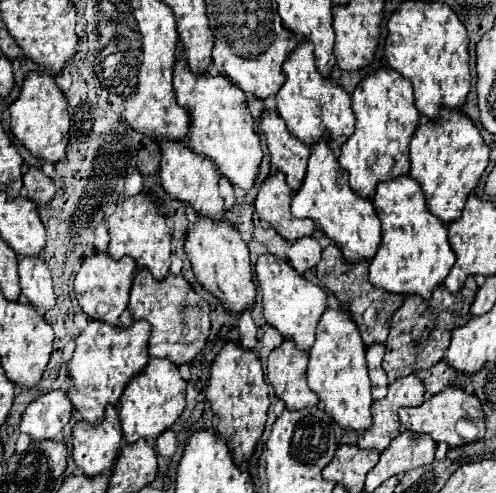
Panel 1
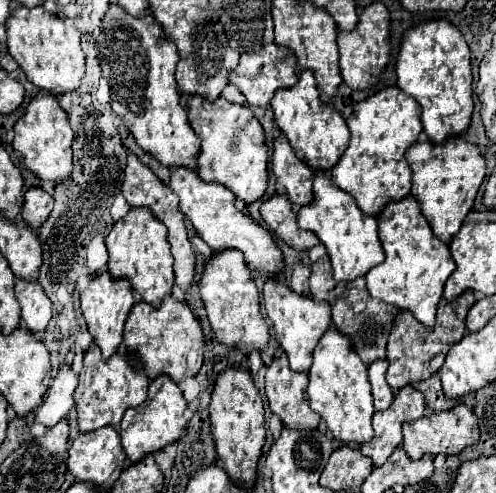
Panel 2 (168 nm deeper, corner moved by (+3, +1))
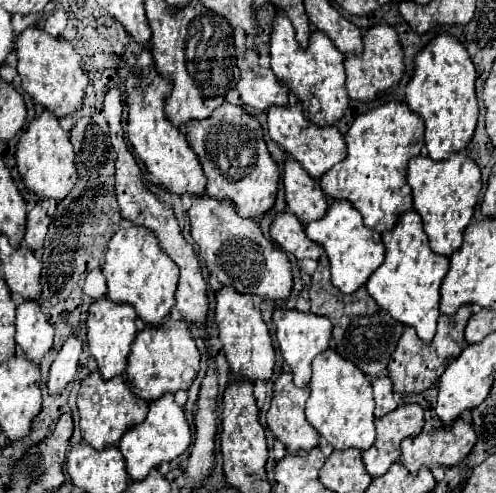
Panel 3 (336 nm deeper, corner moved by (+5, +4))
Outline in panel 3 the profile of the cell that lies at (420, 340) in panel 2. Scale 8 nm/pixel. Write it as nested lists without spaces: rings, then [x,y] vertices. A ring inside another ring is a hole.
[[[461,306],[451,316],[445,316],[445,314],[439,316],[437,332],[435,332],[431,342],[423,342],[417,336],[415,328],[407,326],[403,336],[399,338],[397,348],[391,354],[391,360],[389,360],[389,366],[387,366],[389,378],[393,382],[393,390],[399,392],[399,394],[411,394],[411,392],[423,392],[429,386],[433,386],[437,382],[437,378],[443,374],[443,368],[447,368],[447,364],[455,356],[459,356],[459,352],[463,350],[463,346],[465,346],[463,330],[465,330],[465,324],[467,324],[469,316],[471,316],[471,306]]]

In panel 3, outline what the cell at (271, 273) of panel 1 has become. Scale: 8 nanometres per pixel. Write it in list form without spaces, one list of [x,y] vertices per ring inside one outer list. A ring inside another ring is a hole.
[[[275,308],[273,322],[277,326],[277,344],[281,348],[281,356],[291,366],[295,384],[307,386],[311,378],[311,360],[315,358],[315,354],[323,352],[329,346],[331,322],[325,316],[317,316],[311,312],[299,312],[299,310],[287,310],[287,308]]]

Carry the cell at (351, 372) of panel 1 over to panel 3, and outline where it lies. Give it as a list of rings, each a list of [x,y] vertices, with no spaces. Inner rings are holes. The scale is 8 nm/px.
[[[327,348],[319,356],[315,356],[311,368],[313,368],[313,376],[309,382],[311,396],[305,406],[305,416],[309,424],[319,432],[319,436],[323,436],[337,450],[371,448],[375,442],[373,426],[375,402],[369,378],[355,364],[339,356],[333,348]]]

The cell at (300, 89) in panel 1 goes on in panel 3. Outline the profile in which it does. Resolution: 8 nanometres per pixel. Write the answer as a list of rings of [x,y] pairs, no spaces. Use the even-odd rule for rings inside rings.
[[[301,100],[289,106],[271,106],[267,110],[267,124],[271,138],[285,152],[289,152],[307,170],[311,178],[321,178],[329,168],[333,168],[337,162],[341,162],[347,156],[343,134],[335,126],[317,126],[311,120],[307,120],[303,114]]]

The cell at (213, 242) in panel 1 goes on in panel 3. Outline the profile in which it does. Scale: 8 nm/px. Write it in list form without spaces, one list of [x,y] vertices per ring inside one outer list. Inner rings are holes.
[[[221,288],[215,292],[215,324],[219,330],[219,340],[223,342],[225,358],[231,366],[231,372],[237,380],[267,380],[273,374],[275,364],[275,352],[273,352],[273,340],[267,330],[267,324],[261,318],[259,308],[253,302],[253,296],[241,294],[235,288]]]

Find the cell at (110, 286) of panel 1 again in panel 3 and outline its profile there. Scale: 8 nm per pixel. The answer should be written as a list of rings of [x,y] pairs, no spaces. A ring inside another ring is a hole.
[[[109,298],[95,300],[89,306],[89,312],[87,312],[87,346],[89,346],[89,350],[97,362],[97,368],[105,380],[109,380],[109,378],[113,378],[125,370],[129,346],[137,334],[135,318],[137,318],[137,314],[135,314],[135,308],[131,304],[117,304]]]

